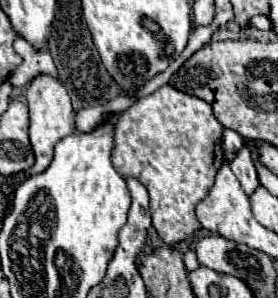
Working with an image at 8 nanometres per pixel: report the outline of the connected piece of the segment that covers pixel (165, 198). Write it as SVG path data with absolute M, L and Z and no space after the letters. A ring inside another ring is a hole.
M163 84L159 90L137 100L131 108L127 108L113 130L115 146L111 152L111 162L123 178L133 176L147 188L151 198L149 212L153 218L153 228L157 230L159 238L169 246L185 240L189 234L201 228L195 216L195 206L209 194L215 182L215 174L223 164L221 132L223 126L215 118L209 102L197 96L189 96L187 92L181 92L169 84Z

